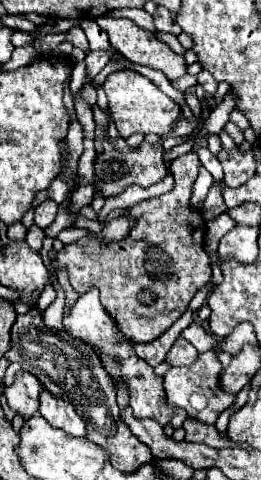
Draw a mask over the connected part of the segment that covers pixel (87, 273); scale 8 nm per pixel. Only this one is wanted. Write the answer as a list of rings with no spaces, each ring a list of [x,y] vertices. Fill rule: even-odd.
[[[189,152],[173,160],[171,170],[175,176],[175,188],[169,194],[143,200],[131,208],[127,216],[137,216],[139,222],[125,240],[103,244],[85,238],[77,244],[65,246],[57,254],[57,260],[51,262],[55,268],[67,266],[69,282],[75,292],[85,294],[95,286],[101,292],[103,308],[131,342],[157,340],[175,320],[181,318],[197,290],[211,280],[209,256],[203,250],[205,222],[201,212],[193,210],[189,204],[191,188],[199,172],[199,158]],[[141,290],[155,292],[155,304],[139,304],[137,294]]]

